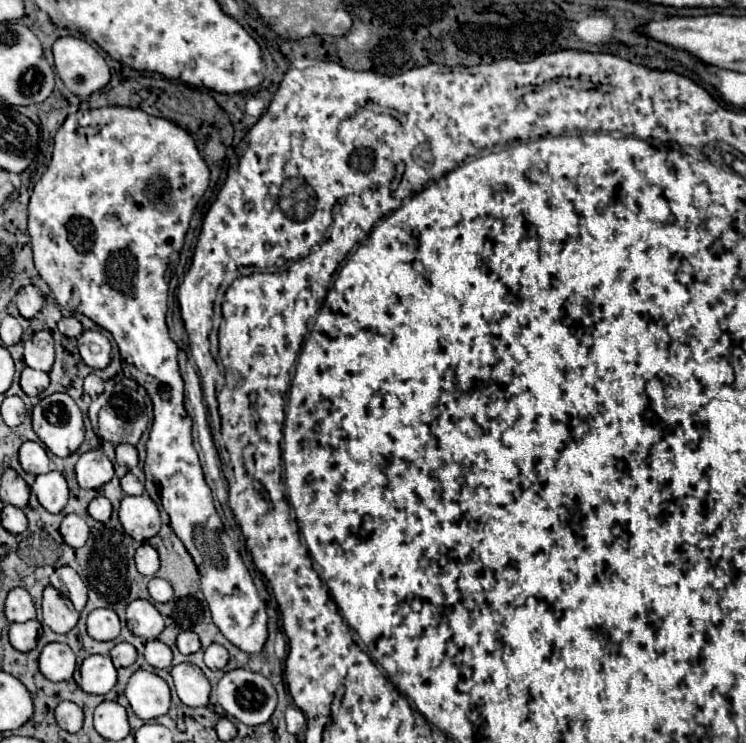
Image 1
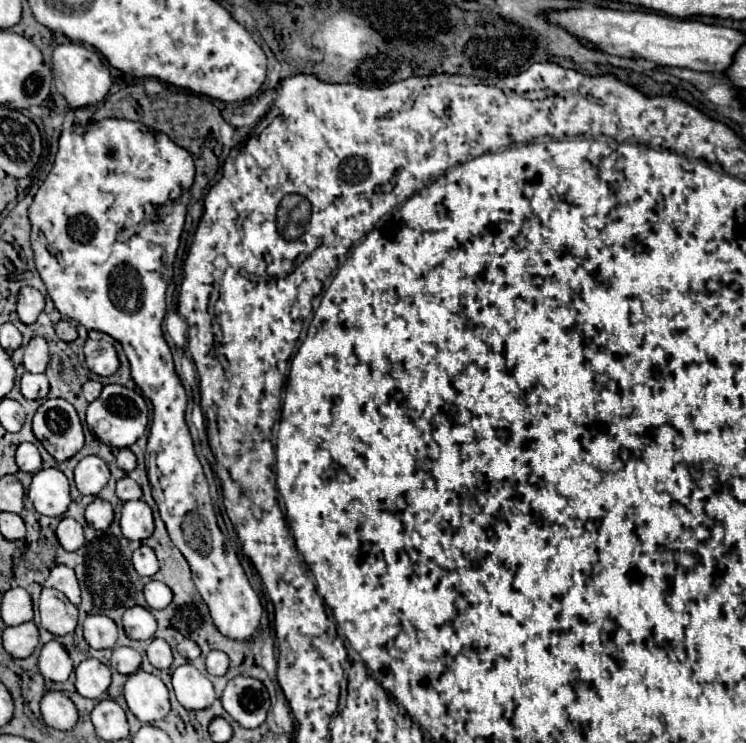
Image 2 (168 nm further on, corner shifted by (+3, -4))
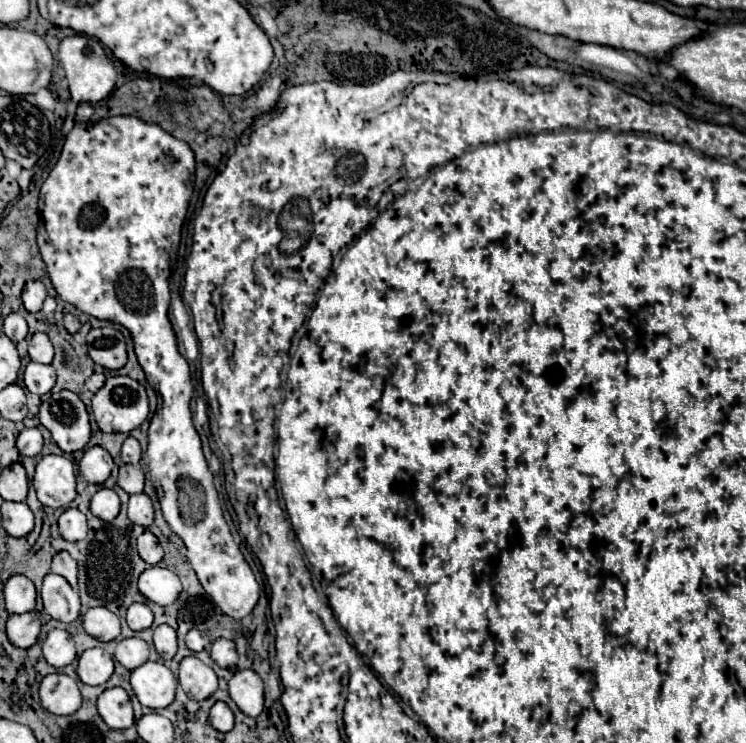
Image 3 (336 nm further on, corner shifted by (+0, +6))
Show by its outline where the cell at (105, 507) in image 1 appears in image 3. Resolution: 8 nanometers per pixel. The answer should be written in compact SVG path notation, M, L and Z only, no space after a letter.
M101 488L93 498L91 498L91 512L101 518L101 520L113 520L117 514L119 514L119 508L121 508L121 502L119 502L119 496L109 490L109 488Z

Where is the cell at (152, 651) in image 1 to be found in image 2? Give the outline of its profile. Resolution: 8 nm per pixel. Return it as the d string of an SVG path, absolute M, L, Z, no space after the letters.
M154 638L154 640L150 642L146 654L148 654L150 664L156 666L156 668L160 668L160 670L170 668L170 664L172 664L172 648L170 648L168 642L162 640L162 638Z

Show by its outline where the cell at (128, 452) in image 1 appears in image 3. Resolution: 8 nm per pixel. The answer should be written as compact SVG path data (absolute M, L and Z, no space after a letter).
M129 436L121 448L121 460L127 464L139 464L139 458L141 458L141 446L135 438Z

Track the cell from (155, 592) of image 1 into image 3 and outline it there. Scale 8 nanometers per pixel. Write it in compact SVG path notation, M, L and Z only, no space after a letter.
M151 566L139 576L139 592L151 602L167 606L177 600L181 592L181 580L167 568Z

